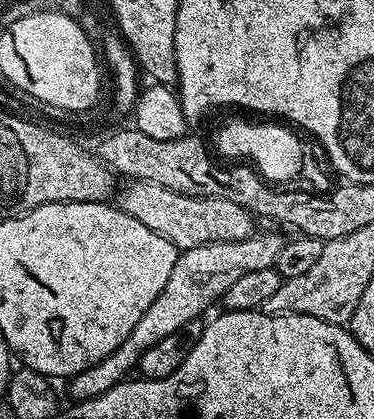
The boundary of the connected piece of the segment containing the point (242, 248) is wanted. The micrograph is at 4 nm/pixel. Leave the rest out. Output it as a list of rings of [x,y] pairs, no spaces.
[[[262,234],[246,240],[233,242],[211,242],[198,248],[181,250],[176,255],[174,272],[170,272],[170,280],[166,280],[166,288],[158,292],[158,300],[142,312],[142,320],[134,324],[134,332],[118,344],[110,356],[106,356],[98,364],[86,368],[81,374],[74,374],[67,379],[68,394],[73,403],[85,402],[91,398],[102,396],[102,392],[110,392],[119,382],[129,377],[131,370],[135,371],[140,364],[140,358],[146,348],[154,348],[158,340],[166,340],[174,332],[188,328],[188,325],[211,304],[212,301],[223,299],[226,288],[238,280],[246,272],[258,272],[258,268],[273,268],[276,265],[278,252],[282,252],[285,239],[276,234]]]

